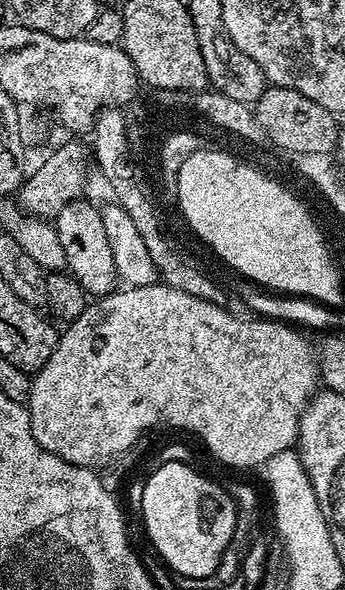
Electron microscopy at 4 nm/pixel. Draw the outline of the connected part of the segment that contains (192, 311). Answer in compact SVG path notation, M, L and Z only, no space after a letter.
M163 283L147 285L146 287L117 288L115 291L97 297L78 315L78 319L67 322L68 329L59 334L56 349L50 355L50 359L42 368L36 370L32 377L32 390L26 402L26 408L30 415L30 427L34 431L34 439L46 451L58 455L75 465L85 467L100 467L105 463L124 454L137 444L143 429L151 425L160 425L163 421L169 421L180 429L189 429L197 433L204 440L204 445L220 461L228 465L237 465L240 469L260 467L260 459L268 461L278 451L292 449L297 444L300 432L300 415L305 405L312 400L318 389L318 378L321 376L317 365L317 354L314 345L303 337L299 328L291 324L275 319L255 319L247 321L244 317L235 317L223 305L215 305L206 299L188 295L185 291L176 290L172 286Z

